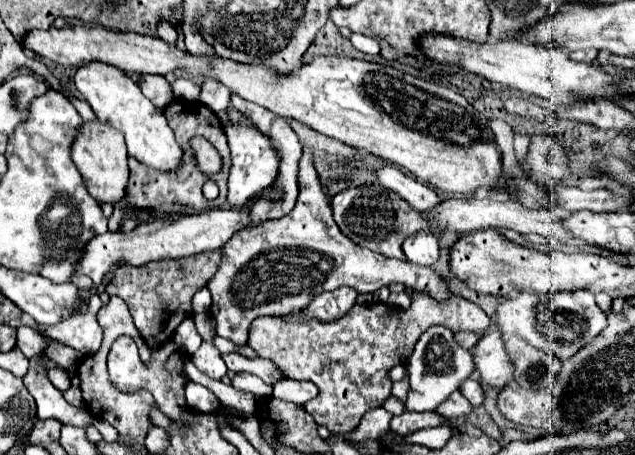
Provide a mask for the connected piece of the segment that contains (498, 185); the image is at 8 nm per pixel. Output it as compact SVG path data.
M85 25L29 31L25 47L63 67L81 67L83 63L101 61L135 73L167 75L171 71L185 71L191 77L213 77L231 93L273 111L277 117L295 119L317 133L391 161L407 169L415 179L447 193L473 195L479 191L493 191L511 195L513 179L531 179L545 187L553 203L557 189L571 175L567 167L567 149L557 137L543 133L531 135L525 163L519 163L521 175L505 175L503 157L485 115L453 89L423 81L387 63L349 59L343 55L315 55L297 71L281 73L273 67L245 65L217 55L199 57L151 35Z

